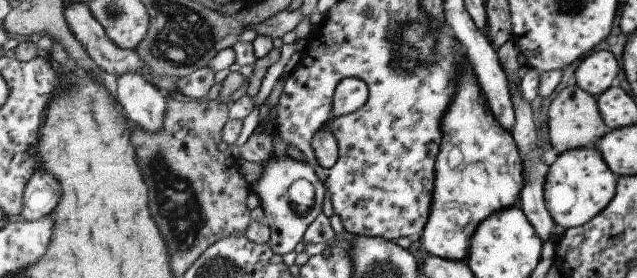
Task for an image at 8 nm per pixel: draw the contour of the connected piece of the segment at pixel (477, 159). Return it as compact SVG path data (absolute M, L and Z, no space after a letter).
M468 57L464 75L459 79L459 89L455 100L444 115L445 133L440 155L436 163L436 191L433 196L432 215L424 229L421 243L430 255L452 260L468 261L471 253L472 237L476 229L489 216L504 211L505 208L521 205L521 194L526 185L523 177L524 157L513 134L506 130L494 116L484 96L480 79L471 67Z

